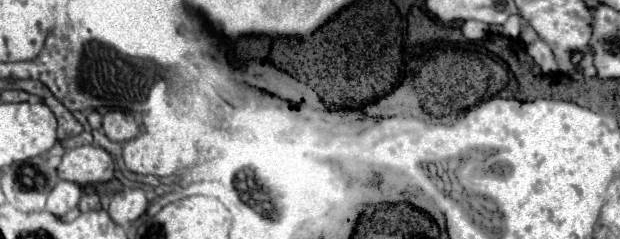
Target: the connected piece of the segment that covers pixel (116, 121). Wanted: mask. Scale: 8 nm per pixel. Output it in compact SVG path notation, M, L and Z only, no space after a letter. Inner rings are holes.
M108 111L102 119L102 129L104 129L108 139L118 141L118 143L134 139L140 131L134 117L130 113L124 113L124 111Z

